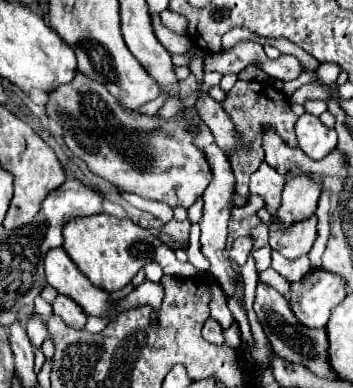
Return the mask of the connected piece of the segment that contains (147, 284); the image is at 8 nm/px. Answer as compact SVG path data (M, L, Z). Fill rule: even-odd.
M145 280L141 286L137 286L129 296L125 296L125 300L121 298L121 306L119 312L127 310L127 308L133 308L133 306L141 306L141 304L149 304L153 307L153 313L151 315L151 326L156 327L157 324L157 312L160 309L161 302L163 302L163 286L159 282L151 282L151 280Z

